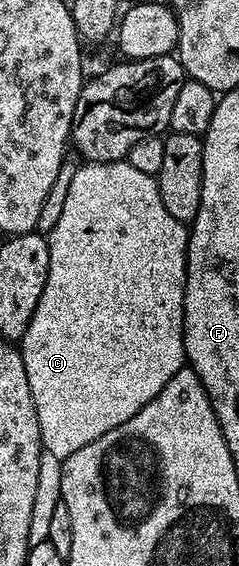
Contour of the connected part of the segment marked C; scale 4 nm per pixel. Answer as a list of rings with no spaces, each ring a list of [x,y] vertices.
[[[126,161],[117,163],[82,164],[71,175],[67,183],[67,192],[63,195],[63,204],[59,207],[59,216],[55,219],[51,231],[47,235],[49,245],[49,273],[45,277],[45,289],[41,289],[41,297],[37,301],[37,309],[33,309],[33,317],[25,329],[21,340],[21,354],[25,361],[25,377],[29,377],[29,393],[33,393],[33,409],[37,409],[37,425],[41,429],[41,441],[44,451],[53,453],[61,460],[68,459],[77,449],[89,445],[89,441],[97,441],[109,429],[117,429],[117,425],[129,421],[165,385],[169,385],[169,377],[180,371],[185,365],[183,349],[183,306],[185,305],[185,289],[187,288],[187,241],[188,228],[177,217],[169,214],[169,209],[161,201],[158,178],[149,173],[140,173]]]

